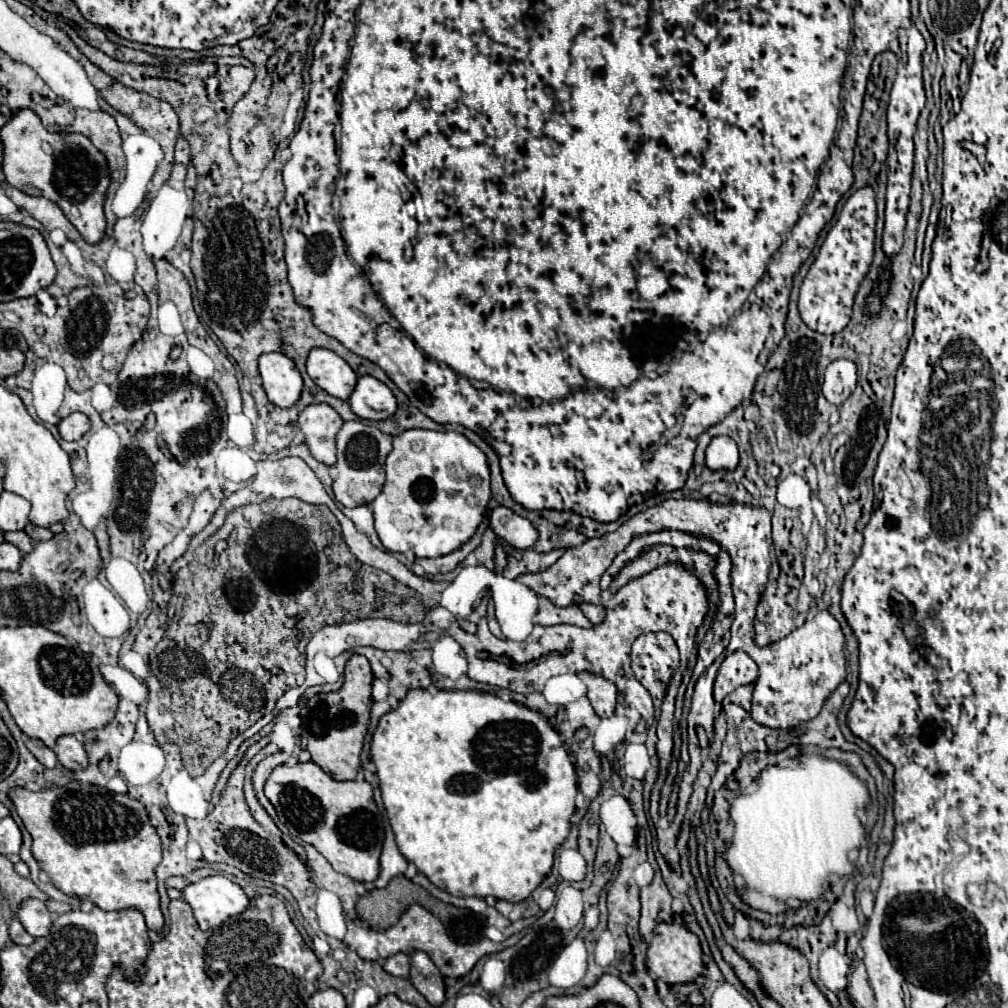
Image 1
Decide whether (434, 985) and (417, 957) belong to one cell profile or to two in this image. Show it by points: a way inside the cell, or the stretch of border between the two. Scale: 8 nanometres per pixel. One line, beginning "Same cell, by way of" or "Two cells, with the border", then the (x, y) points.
Same cell, by way of (431, 971)

